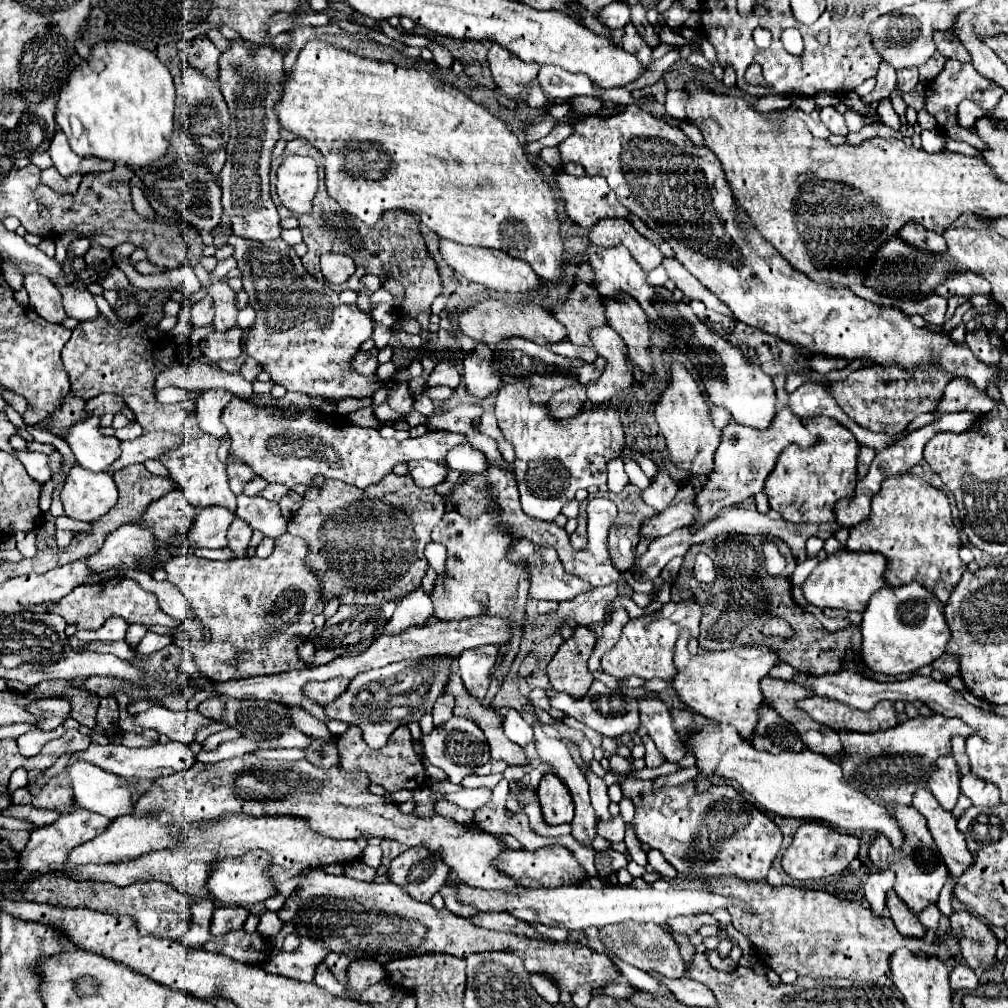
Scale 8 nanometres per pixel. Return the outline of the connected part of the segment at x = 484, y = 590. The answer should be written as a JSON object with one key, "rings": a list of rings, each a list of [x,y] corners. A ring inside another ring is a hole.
{"rings":[[[450,510],[442,516],[442,520],[434,526],[432,530],[432,540],[440,542],[446,546],[448,554],[446,554],[446,572],[442,578],[436,578],[434,582],[434,592],[430,596],[432,604],[434,604],[434,616],[438,620],[462,620],[462,618],[470,618],[470,616],[508,616],[508,620],[512,622],[512,636],[510,640],[504,644],[506,646],[506,654],[502,658],[498,658],[498,662],[490,668],[488,678],[496,680],[498,684],[504,682],[506,674],[510,672],[510,666],[518,654],[518,646],[522,640],[522,624],[526,620],[526,600],[528,600],[528,574],[524,568],[514,566],[506,560],[506,552],[512,546],[512,538],[506,534],[506,530],[498,530],[496,528],[496,518],[494,514],[482,514],[478,520],[466,520],[462,518],[458,512]]]}

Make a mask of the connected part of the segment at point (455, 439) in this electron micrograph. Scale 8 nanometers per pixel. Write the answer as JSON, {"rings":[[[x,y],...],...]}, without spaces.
{"rings":[[[232,396],[230,402],[224,408],[224,424],[228,428],[232,446],[230,450],[244,462],[248,464],[258,476],[262,476],[268,482],[278,482],[284,484],[286,488],[294,488],[296,484],[310,484],[310,480],[320,474],[324,478],[336,478],[342,480],[346,484],[358,486],[358,488],[368,488],[370,484],[378,484],[384,480],[384,476],[392,474],[396,464],[408,464],[410,460],[444,460],[448,450],[460,444],[468,444],[464,434],[458,432],[448,432],[448,430],[428,430],[424,436],[420,438],[406,438],[402,442],[398,440],[386,440],[378,434],[378,430],[374,428],[360,428],[344,418],[338,416],[330,416],[318,410],[306,410],[300,412],[296,416],[284,416],[278,414],[272,406],[262,406],[252,402],[250,398],[240,398],[240,396]]]}

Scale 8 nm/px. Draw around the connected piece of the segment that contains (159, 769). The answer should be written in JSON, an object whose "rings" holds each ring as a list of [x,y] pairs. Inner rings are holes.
{"rings":[[[168,742],[168,744],[154,744],[150,748],[128,748],[128,746],[116,746],[116,744],[108,744],[108,746],[96,746],[90,744],[90,748],[86,752],[76,752],[74,758],[86,758],[90,764],[100,766],[106,772],[118,772],[120,776],[138,776],[140,780],[156,780],[162,776],[170,776],[176,772],[182,772],[190,766],[196,764],[196,756],[192,754],[190,746],[186,744],[178,744],[178,742]]]}

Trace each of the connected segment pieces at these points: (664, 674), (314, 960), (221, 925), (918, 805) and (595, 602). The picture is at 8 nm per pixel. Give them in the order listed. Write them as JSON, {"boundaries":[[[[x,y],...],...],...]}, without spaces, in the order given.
{"boundaries":[[[[680,600],[680,602],[668,602],[660,610],[632,618],[626,628],[622,628],[622,636],[618,638],[618,644],[602,658],[602,670],[614,678],[626,678],[626,676],[642,676],[642,678],[664,678],[670,680],[674,676],[674,644],[682,630],[690,632],[688,650],[692,654],[698,652],[698,624],[700,624],[702,608],[696,600]]],[[[300,936],[300,946],[294,952],[280,952],[272,954],[270,960],[266,960],[264,968],[268,972],[294,978],[300,982],[314,982],[316,966],[330,954],[330,948],[320,938],[308,938]]],[[[263,902],[254,906],[242,906],[238,904],[228,904],[228,906],[218,906],[212,914],[212,924],[210,924],[210,932],[214,936],[220,936],[232,928],[242,928],[244,920],[248,918],[248,914],[252,912],[264,913],[268,909]]],[[[926,788],[914,792],[912,806],[928,820],[930,834],[940,850],[944,864],[948,866],[950,874],[958,878],[974,860],[970,850],[966,848],[966,840],[962,832],[958,832],[956,828],[956,818],[950,812],[942,810],[940,804],[934,800],[932,792]]],[[[608,584],[606,588],[598,586],[590,592],[584,592],[582,596],[576,596],[576,600],[560,602],[560,618],[576,618],[576,624],[596,624],[606,618],[606,606],[618,596],[618,584]]]]}

